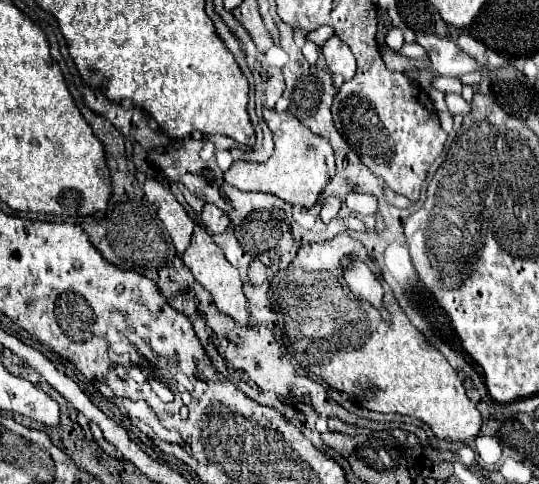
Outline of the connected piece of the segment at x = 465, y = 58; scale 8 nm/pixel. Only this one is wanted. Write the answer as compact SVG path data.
M420 34L416 42L430 54L432 70L438 76L462 76L468 72L478 72L478 70L488 70L486 66L478 64L472 56L462 52L458 44L450 38L438 38L432 34Z

